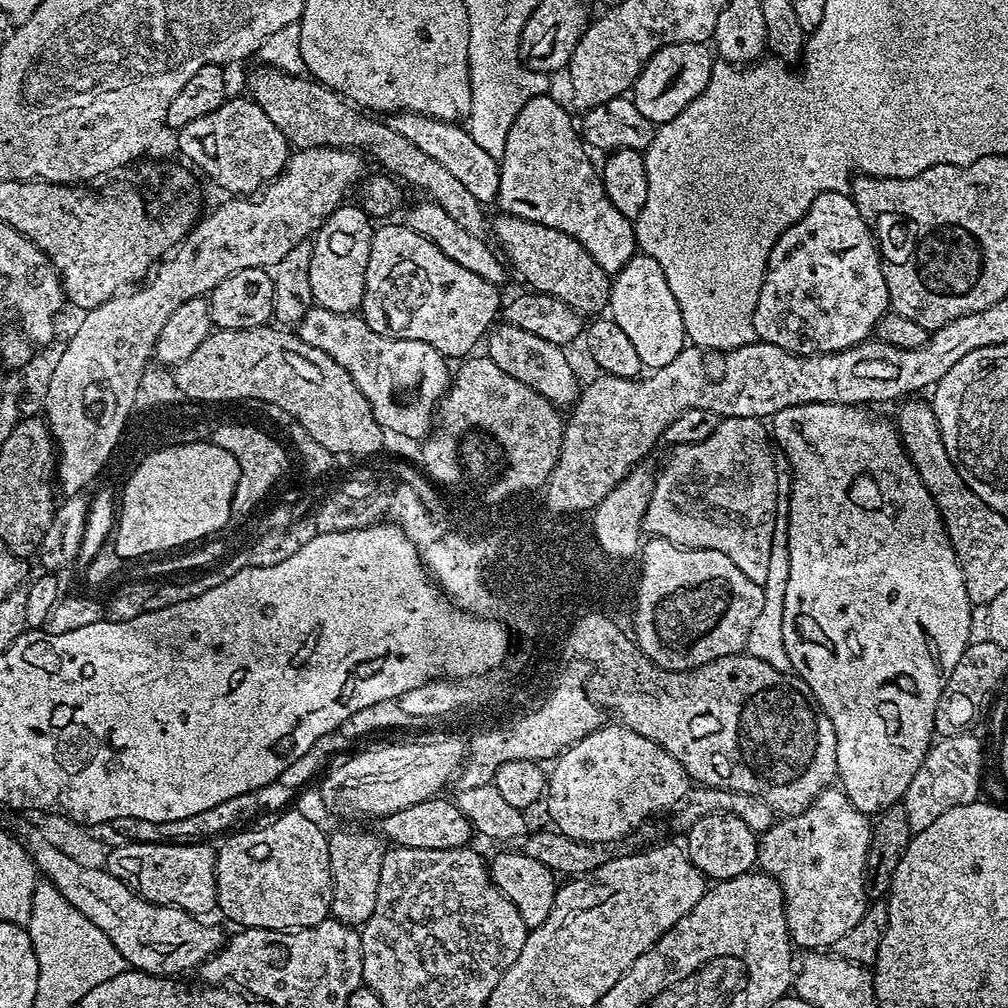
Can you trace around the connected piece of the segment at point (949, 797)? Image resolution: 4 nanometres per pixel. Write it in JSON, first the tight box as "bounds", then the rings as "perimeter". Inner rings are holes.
{"bounds":[902,734,984,833],"perimeter":[[[961,734],[937,739],[924,755],[922,766],[918,766],[918,774],[910,778],[902,806],[913,833],[926,830],[926,826],[931,826],[937,818],[942,818],[946,810],[954,810],[954,806],[975,804],[981,799],[980,775],[984,772],[984,752],[980,749],[979,738],[972,735]]]}

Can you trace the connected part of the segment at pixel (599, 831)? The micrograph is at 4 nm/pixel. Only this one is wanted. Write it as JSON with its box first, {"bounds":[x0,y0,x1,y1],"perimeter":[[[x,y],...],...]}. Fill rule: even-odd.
{"bounds":[546,722,690,846],"perimeter":[[[619,722],[605,723],[604,727],[586,734],[582,742],[570,746],[556,757],[547,773],[546,805],[551,827],[566,834],[578,842],[612,846],[615,840],[628,836],[643,820],[656,816],[659,812],[675,809],[690,791],[690,778],[686,770],[662,746],[634,734],[634,730],[625,728]]]}

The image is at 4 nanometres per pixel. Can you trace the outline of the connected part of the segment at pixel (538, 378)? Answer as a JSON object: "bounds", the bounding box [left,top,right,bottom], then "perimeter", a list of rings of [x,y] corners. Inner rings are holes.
{"bounds":[486,322,582,406],"perimeter":[[[500,322],[489,331],[486,337],[488,356],[497,373],[518,378],[518,382],[526,382],[538,394],[557,406],[571,406],[576,403],[582,391],[581,381],[576,381],[572,373],[572,364],[563,347],[546,338],[538,338],[538,334],[530,334],[530,330],[522,330],[507,322]]]}

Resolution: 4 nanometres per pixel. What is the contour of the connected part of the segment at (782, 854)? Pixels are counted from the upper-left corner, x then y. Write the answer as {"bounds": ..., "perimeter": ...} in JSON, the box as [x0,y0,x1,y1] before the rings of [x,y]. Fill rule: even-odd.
{"bounds":[756,786,873,949],"perimeter":[[[833,786],[819,792],[819,794],[816,795],[816,801],[804,812],[799,812],[796,816],[785,816],[777,819],[768,829],[759,833],[756,846],[756,863],[759,871],[762,872],[767,879],[776,880],[778,886],[782,890],[782,894],[784,895],[784,913],[786,914],[786,922],[788,923],[788,933],[791,934],[792,943],[797,949],[831,949],[833,946],[841,943],[844,939],[844,935],[862,919],[862,914],[867,910],[870,903],[870,893],[864,886],[864,871],[866,870],[866,854],[870,848],[870,838],[872,837],[872,826],[873,821],[870,819],[869,813],[858,810],[858,808],[850,802],[843,788]]]}

